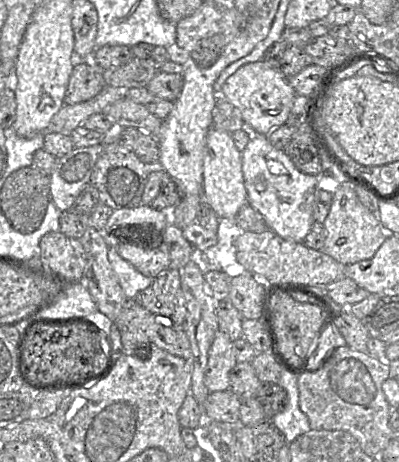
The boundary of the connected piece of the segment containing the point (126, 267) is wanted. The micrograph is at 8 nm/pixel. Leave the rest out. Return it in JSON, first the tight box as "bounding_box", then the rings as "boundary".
{"bounding_box":[108,247,154,299],"boundary":[[[109,247],[108,259],[128,299],[135,299],[137,294],[150,286],[154,278],[148,277],[135,269],[117,252],[117,247]]]}

